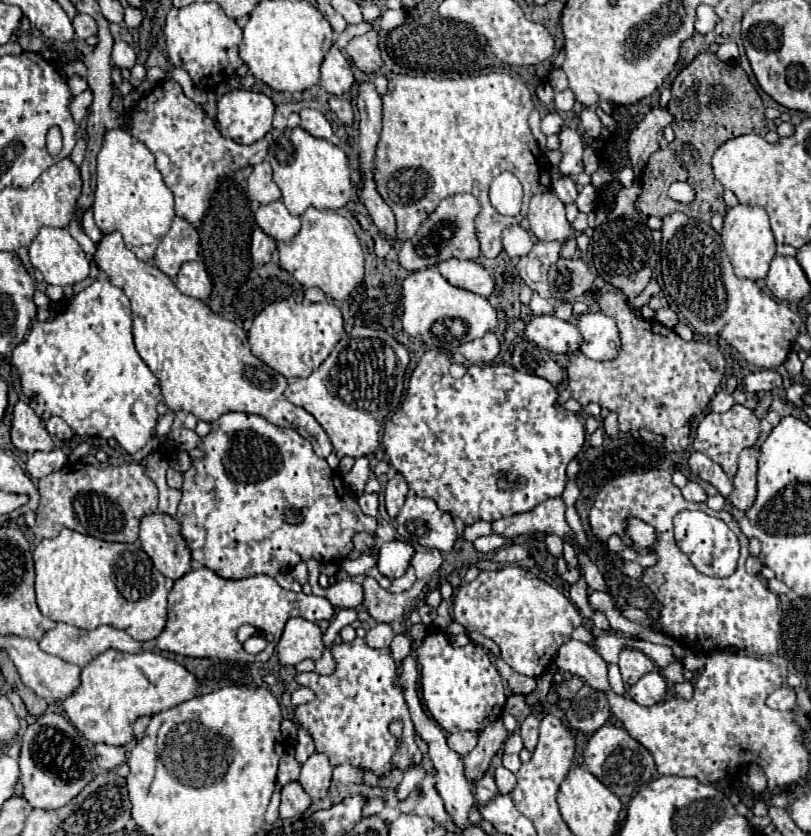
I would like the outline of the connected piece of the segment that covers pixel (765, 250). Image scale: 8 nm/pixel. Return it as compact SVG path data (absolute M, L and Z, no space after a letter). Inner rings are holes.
M738 204L736 208L728 208L724 218L724 228L722 228L722 242L738 278L760 280L768 274L768 266L776 256L776 242L764 208L742 206L742 204Z

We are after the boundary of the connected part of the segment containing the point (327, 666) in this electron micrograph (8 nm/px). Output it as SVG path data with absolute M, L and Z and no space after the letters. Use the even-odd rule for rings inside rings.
M324 642L324 654L322 654L322 658L320 660L316 660L316 672L318 674L324 674L324 676L328 676L328 674L332 674L334 672L334 660L332 660L332 654L330 654L330 646L332 646L334 642Z

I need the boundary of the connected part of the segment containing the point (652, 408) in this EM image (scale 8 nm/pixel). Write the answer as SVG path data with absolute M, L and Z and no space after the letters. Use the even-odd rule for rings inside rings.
M608 292L598 300L602 312L616 320L622 336L622 350L618 358L610 362L594 362L586 358L584 354L578 354L568 366L566 366L566 390L572 398L576 398L582 406L588 406L590 402L598 402L602 408L608 408L618 414L618 428L622 432L630 430L650 430L654 434L662 434L666 438L664 446L669 452L682 452L690 444L690 418L696 414L702 414L710 402L710 398L716 394L716 386L720 386L720 380L724 376L726 360L722 352L706 342L684 342L674 330L658 324L658 322L646 322L640 316L634 314L634 310L628 306L622 292Z

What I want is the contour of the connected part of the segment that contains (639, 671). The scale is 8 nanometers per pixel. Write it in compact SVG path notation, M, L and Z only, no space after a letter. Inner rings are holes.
M624 648L620 652L620 672L622 672L622 680L626 684L636 684L644 674L654 670L654 662L650 658L646 658L646 654L642 654L640 650L634 648Z

